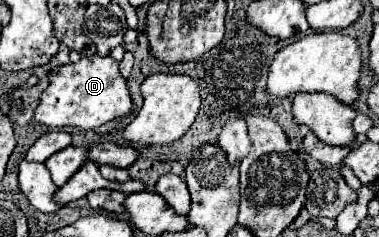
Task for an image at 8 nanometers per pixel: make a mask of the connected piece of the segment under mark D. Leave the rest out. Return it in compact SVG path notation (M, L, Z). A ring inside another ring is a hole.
M112 56L82 58L78 64L66 64L48 74L48 88L40 96L40 104L34 112L34 120L50 128L80 128L92 130L114 118L130 112L132 100L126 80L118 72L118 62Z

